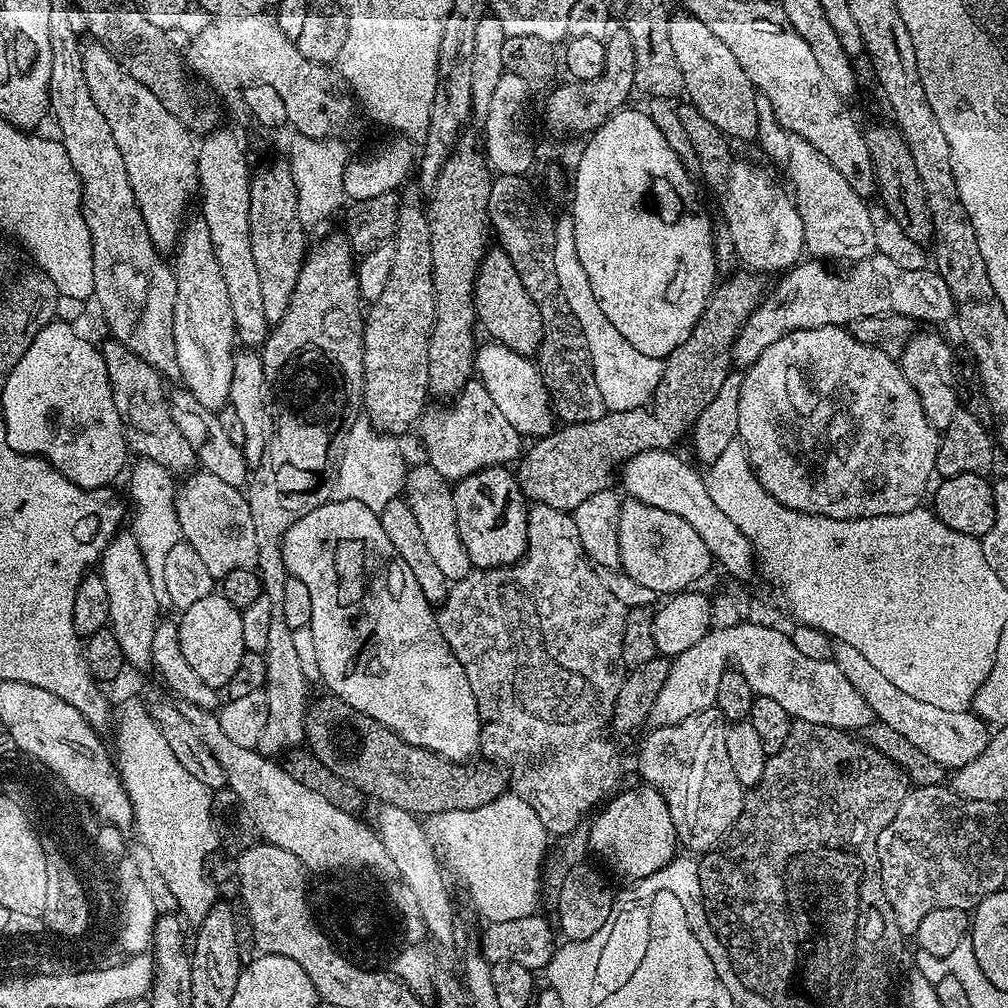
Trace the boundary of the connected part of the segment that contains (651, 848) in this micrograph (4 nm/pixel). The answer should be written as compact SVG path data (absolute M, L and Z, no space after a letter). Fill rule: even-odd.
M639 787L617 791L591 817L592 828L587 829L591 855L596 855L614 875L628 880L624 882L639 882L662 870L678 852L674 818L670 818L662 794L657 788Z

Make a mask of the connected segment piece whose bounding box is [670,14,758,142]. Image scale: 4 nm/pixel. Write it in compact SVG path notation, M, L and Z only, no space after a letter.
M687 14L673 15L670 46L674 49L674 58L678 58L684 91L691 104L733 141L755 141L758 134L757 90L750 78L746 78L746 70L738 66L738 58L730 54L729 48L706 27L706 22L698 22L698 18Z

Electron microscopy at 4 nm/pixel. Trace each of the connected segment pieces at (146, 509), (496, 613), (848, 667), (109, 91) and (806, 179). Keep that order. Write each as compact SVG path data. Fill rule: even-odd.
M143 458L136 460L137 464L127 473L128 492L132 495L130 508L136 513L131 513L131 531L136 537L136 545L142 550L142 558L146 558L146 570L150 570L150 582L154 582L154 594L162 606L170 605L170 594L166 594L166 558L171 548L182 539L180 534L180 523L178 522L178 510L176 509L176 490L173 473L166 466L158 462Z
M532 504L528 509L528 550L524 559L508 565L507 568L478 568L469 572L466 578L455 581L448 589L448 597L439 605L436 620L440 623L440 632L446 638L450 650L456 655L458 662L462 662L462 670L466 670L470 690L474 690L481 722L480 752L483 759L505 769L524 768L524 776L516 776L513 780L511 777L511 791L533 807L542 826L553 837L559 838L579 829L584 824L584 815L586 820L589 813L599 809L618 788L615 766L604 764L616 756L616 748L604 737L604 731L613 723L618 690L622 690L626 675L622 658L626 610L622 602L618 602L618 598L614 598L614 594L610 594L610 590L602 586L600 573L584 552L582 542L578 538L578 526L574 526L571 515L545 504Z
M837 641L833 645L832 659L858 694L866 699L866 704L870 706L873 717L888 727L885 729L888 729L893 735L909 739L918 750L929 755L934 762L938 762L946 770L966 766L978 758L988 745L989 727L976 713L970 710L942 710L940 706L933 706L928 702L911 697L906 691L899 689L894 682L890 682L886 678L886 674L875 669L867 661L866 656L850 643Z
M96 41L87 43L82 54L91 97L105 115L118 150L123 155L134 200L138 203L150 240L154 242L157 252L171 253L179 243L184 206L198 188L198 148L193 133L174 118L166 106L142 82L130 75L101 44Z
M800 136L790 138L790 158L786 165L788 171L788 180L792 183L790 195L795 203L796 210L802 220L802 230L804 231L804 251L809 257L815 258L820 262L832 262L828 260L848 260L855 262L865 260L867 256L876 252L876 243L874 242L874 226L870 222L870 204L867 199L858 194L854 194L854 186L810 146Z

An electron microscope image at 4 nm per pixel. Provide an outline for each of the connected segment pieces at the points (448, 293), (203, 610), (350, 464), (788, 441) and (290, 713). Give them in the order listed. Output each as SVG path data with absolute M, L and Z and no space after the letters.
M469 134L461 135L455 150L442 166L436 183L431 185L432 197L427 197L426 211L430 226L430 250L432 251L432 273L434 274L434 330L428 343L428 391L433 397L452 398L473 379L476 362L477 341L472 341L472 327L477 327L476 318L476 269L490 241L488 203L490 202L491 184L494 173L488 167L481 145Z
M213 594L194 602L194 606L183 609L178 616L182 655L194 674L206 682L206 686L217 690L227 689L231 676L238 670L245 652L242 642L241 609L235 608L222 594Z
M357 418L343 444L340 463L334 474L331 499L362 502L377 514L385 509L389 502L396 500L403 493L408 469L408 462L397 440L397 437L390 434L379 434L371 420Z
M818 326L787 332L774 346L766 346L762 354L743 373L742 398L738 398L738 439L748 452L748 460L759 478L760 484L782 506L790 510L798 510L815 516L829 516L839 520L857 520L858 518L874 518L890 514L906 514L910 510L921 507L925 503L924 491L934 480L936 459L941 433L926 422L926 414L922 410L922 402L906 382L899 363L893 357L882 354L882 350L866 346L852 337L851 331L844 326Z
M283 601L280 602L280 612L276 612L276 604L270 604L273 613L270 621L269 641L266 642L264 661L266 662L266 682L263 692L268 702L268 717L266 730L262 730L262 738L258 738L256 748L266 757L276 758L289 750L296 750L305 743L304 719L308 716L310 699L308 689L310 683L302 674L301 663L294 650L293 629L286 623L283 613Z

